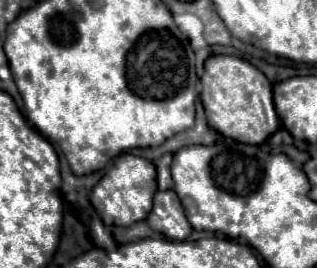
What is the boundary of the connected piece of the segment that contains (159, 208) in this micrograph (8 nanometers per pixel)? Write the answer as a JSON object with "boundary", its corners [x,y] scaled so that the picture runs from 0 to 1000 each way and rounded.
{"boundary":[[[549,709],[492,716],[486,776],[461,813],[467,843],[536,896],[587,896],[606,866],[599,828],[580,806],[574,761]]]}

